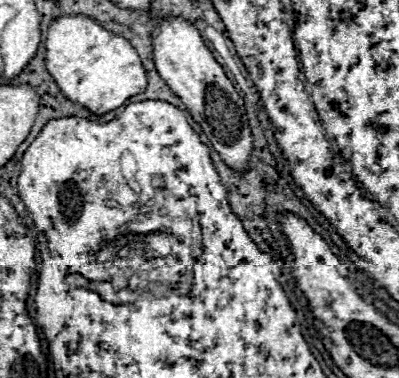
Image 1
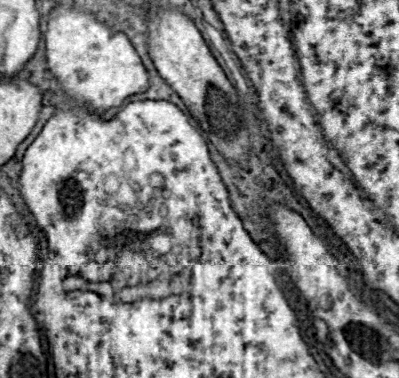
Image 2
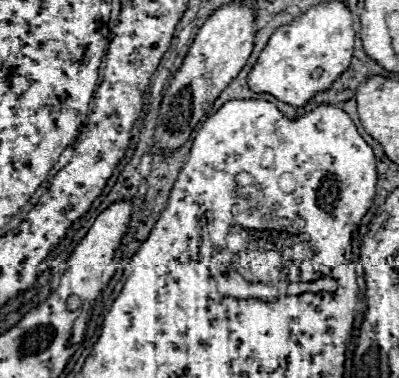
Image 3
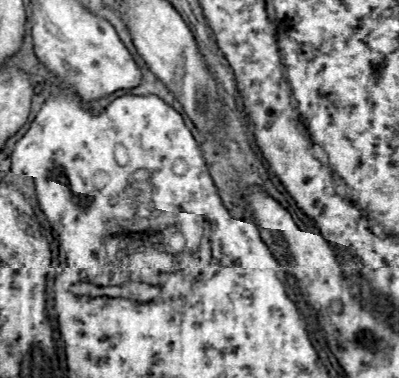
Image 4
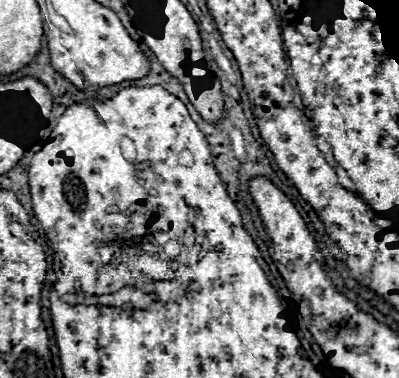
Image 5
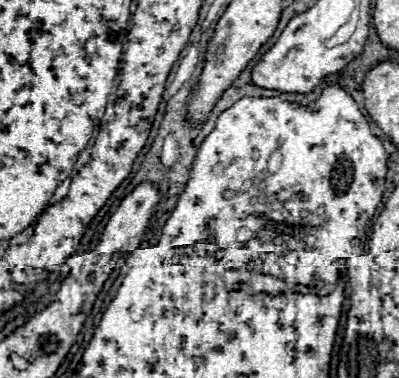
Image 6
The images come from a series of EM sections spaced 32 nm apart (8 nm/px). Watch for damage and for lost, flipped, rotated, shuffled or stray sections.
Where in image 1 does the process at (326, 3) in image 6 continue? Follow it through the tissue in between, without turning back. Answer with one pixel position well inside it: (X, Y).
(92, 67)

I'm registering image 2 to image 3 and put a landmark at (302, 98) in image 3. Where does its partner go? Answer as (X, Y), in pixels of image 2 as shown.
(96, 98)

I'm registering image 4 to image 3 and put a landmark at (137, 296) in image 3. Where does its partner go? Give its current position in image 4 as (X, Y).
(272, 299)

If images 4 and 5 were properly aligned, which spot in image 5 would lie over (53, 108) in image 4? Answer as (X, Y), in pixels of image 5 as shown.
(70, 122)

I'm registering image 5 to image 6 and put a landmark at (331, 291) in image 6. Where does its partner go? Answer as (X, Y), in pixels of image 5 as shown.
(62, 301)

